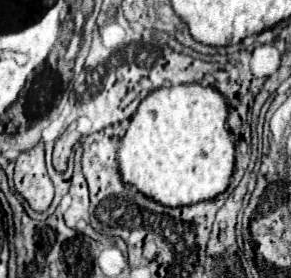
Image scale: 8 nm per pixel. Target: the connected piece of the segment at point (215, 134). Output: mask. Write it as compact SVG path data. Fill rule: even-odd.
M178 84L150 92L140 102L124 138L120 140L118 164L122 180L164 206L176 208L202 200L214 200L228 188L234 172L234 136L226 126L226 118L228 104L224 96L210 86L202 88L200 84Z

